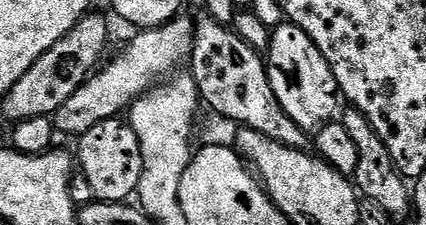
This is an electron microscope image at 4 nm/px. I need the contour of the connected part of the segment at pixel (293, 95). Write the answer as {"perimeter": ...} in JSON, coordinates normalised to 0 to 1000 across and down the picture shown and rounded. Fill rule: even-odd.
{"perimeter":[[[669,102],[636,133],[624,222],[624,284],[634,387],[662,476],[662,493],[671,493],[671,511],[681,511],[681,529],[690,529],[690,547],[700,547],[704,573],[739,582],[754,556],[768,556],[786,524],[779,516],[789,502],[793,400],[784,351],[784,316],[775,316],[775,280],[765,280],[756,227],[746,227],[746,209],[732,187],[728,156],[718,156],[718,138],[709,138],[709,120]]]}

